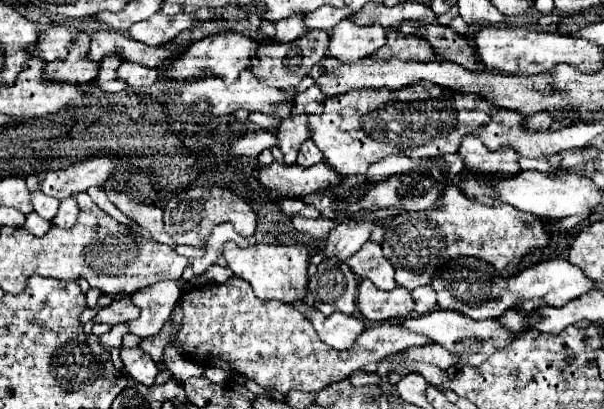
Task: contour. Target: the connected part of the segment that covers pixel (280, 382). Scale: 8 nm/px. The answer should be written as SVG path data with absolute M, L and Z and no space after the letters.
M238 277L230 279L228 283L208 283L206 287L190 289L182 293L178 305L184 311L184 323L176 337L172 337L172 323L168 321L160 335L140 343L140 349L152 355L158 369L166 369L162 355L166 345L174 339L178 351L200 365L242 373L258 385L272 387L278 393L288 393L292 389L320 391L330 383L350 377L368 363L376 363L410 347L430 345L426 337L408 333L404 325L382 323L366 329L352 349L336 351L320 341L312 323L298 309L280 301L260 301L252 287Z

